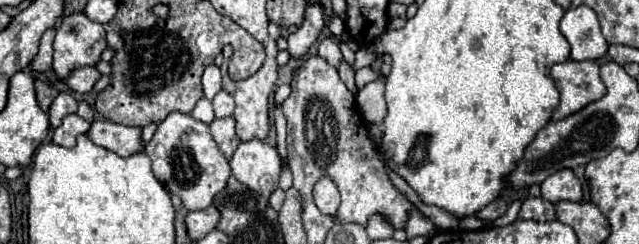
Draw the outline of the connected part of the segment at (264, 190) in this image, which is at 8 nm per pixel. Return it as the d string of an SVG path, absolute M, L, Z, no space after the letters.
M252 139L240 143L234 157L230 159L232 175L248 189L260 193L262 197L270 197L278 189L280 179L280 157L276 147L266 145L260 139Z

